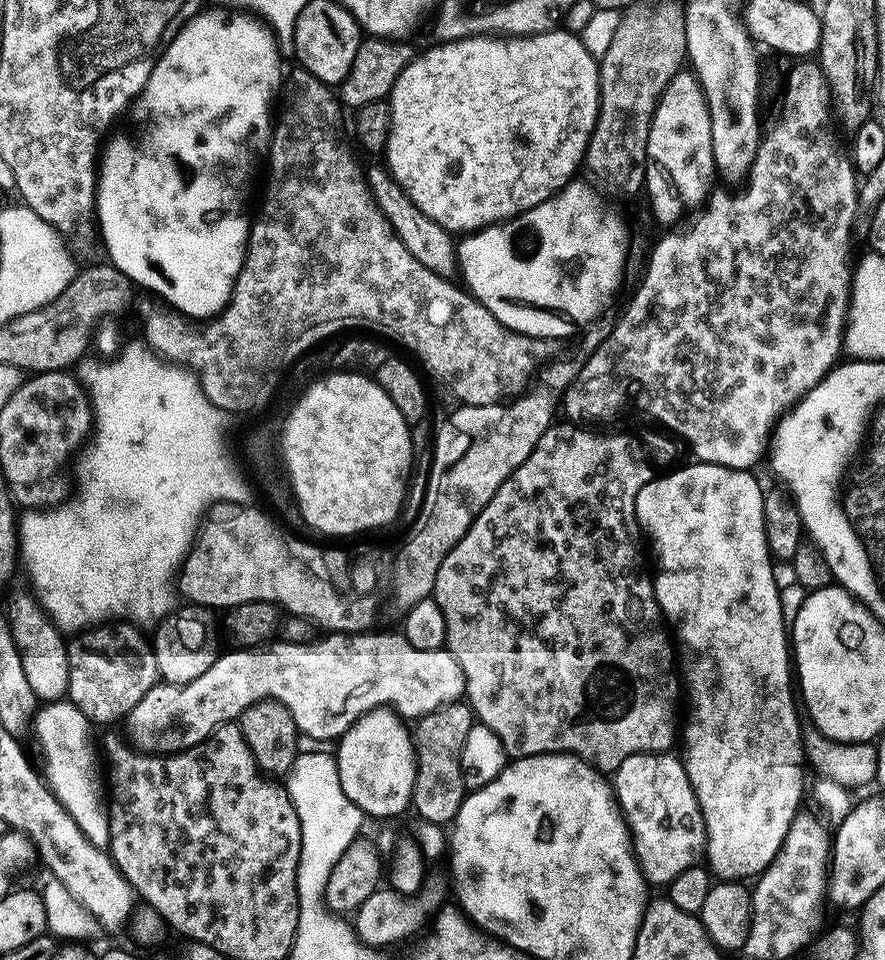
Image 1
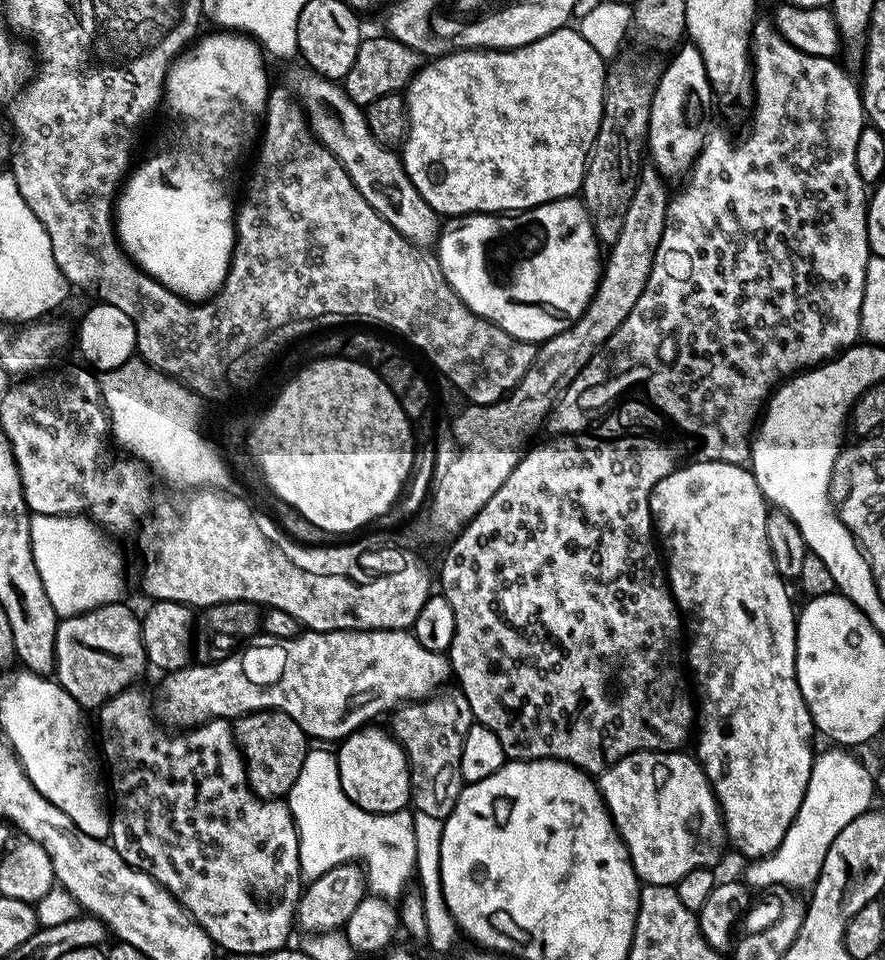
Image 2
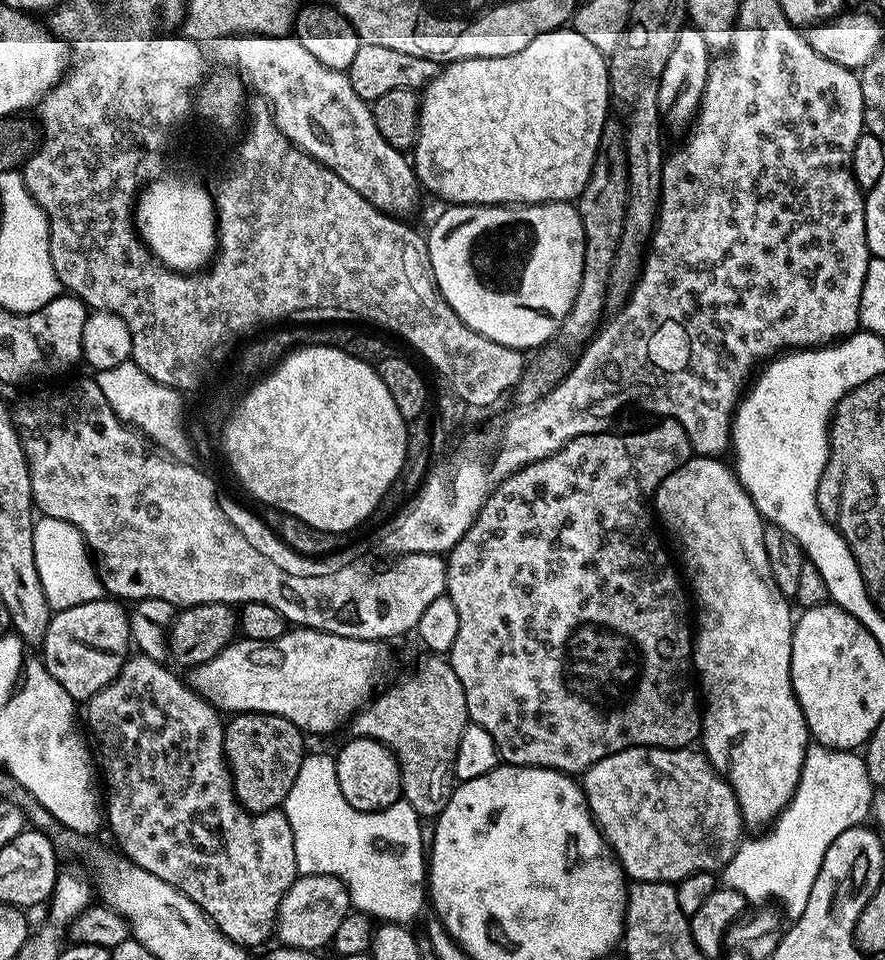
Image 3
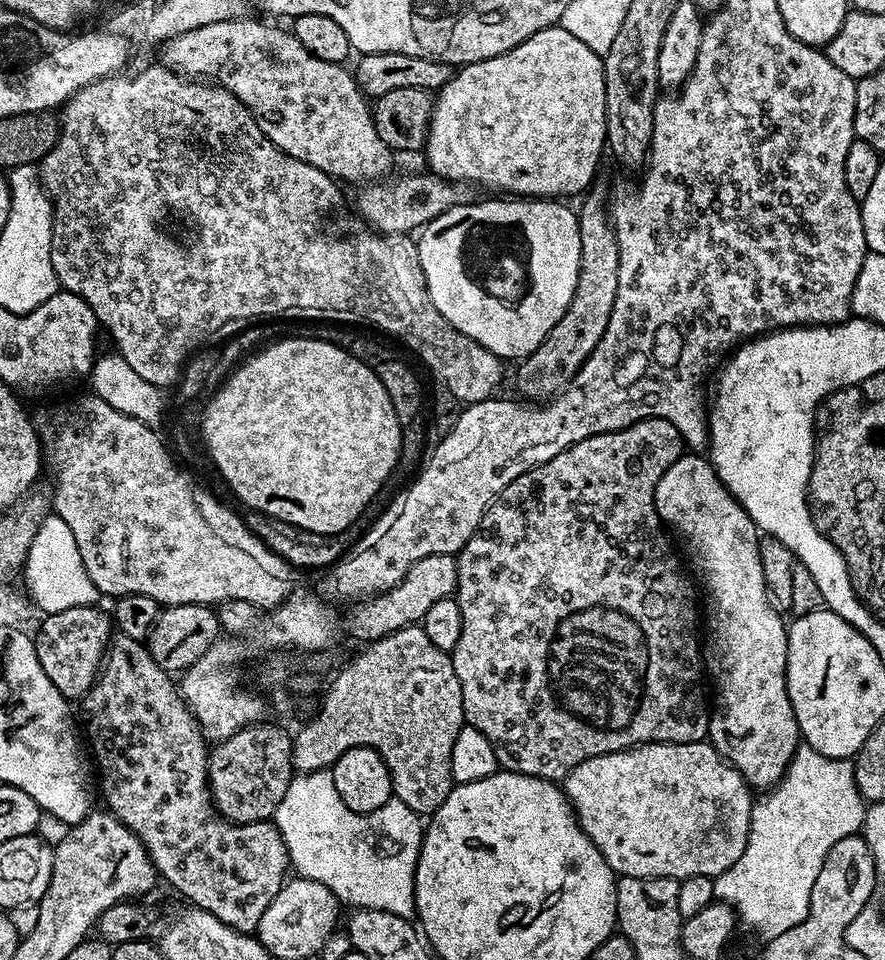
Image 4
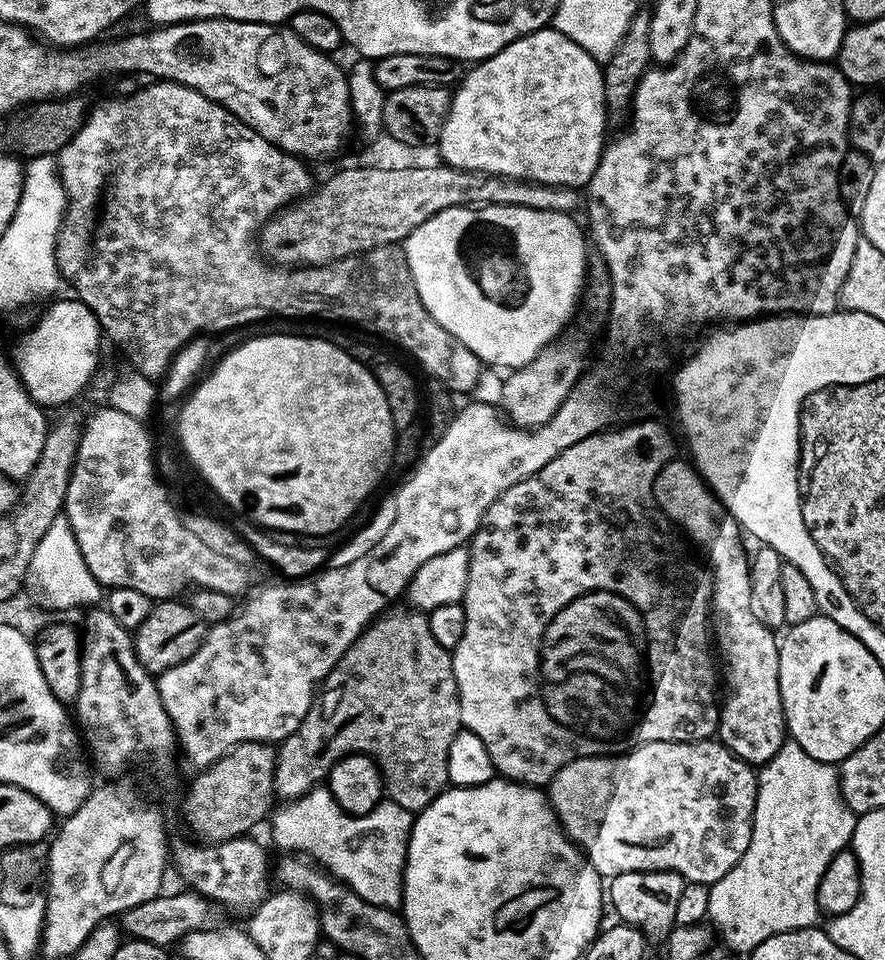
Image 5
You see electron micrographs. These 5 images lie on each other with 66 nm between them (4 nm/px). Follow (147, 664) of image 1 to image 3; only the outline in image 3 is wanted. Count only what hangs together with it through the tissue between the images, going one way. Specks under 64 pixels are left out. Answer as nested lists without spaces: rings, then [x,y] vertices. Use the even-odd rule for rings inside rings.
[[[112,598],[82,602],[51,613],[42,643],[44,668],[73,700],[87,702],[118,678],[132,644],[128,614],[129,609]]]

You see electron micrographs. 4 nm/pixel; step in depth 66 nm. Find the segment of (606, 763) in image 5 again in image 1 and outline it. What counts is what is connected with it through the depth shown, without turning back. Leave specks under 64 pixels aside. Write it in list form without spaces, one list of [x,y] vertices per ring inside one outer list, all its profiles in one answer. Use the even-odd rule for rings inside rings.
[[[668,752],[634,754],[618,766],[610,783],[628,826],[632,851],[649,885],[667,886],[682,870],[697,867],[705,859],[708,835],[690,786],[683,759]]]

